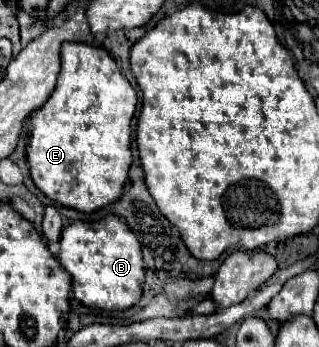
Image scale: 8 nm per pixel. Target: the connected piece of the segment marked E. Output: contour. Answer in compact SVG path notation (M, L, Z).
M65 43L61 47L61 73L55 91L45 105L31 115L31 135L27 145L27 159L31 165L31 179L39 191L61 207L81 213L93 213L121 197L121 189L129 177L133 163L131 149L131 121L137 109L137 95L131 83L121 75L117 63L99 45Z

